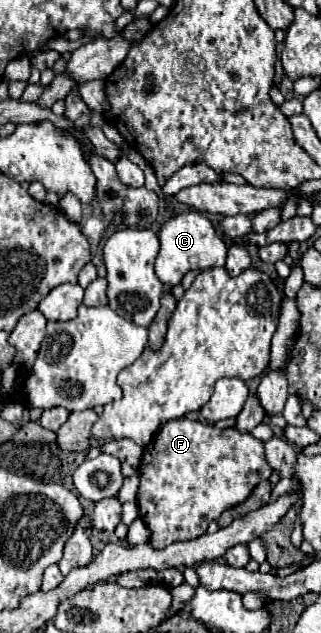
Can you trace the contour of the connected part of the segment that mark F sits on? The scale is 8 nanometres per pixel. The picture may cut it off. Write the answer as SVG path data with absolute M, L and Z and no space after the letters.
M182 417L182 419L174 419L174 421L168 421L168 423L156 433L156 437L152 439L152 443L144 447L144 455L142 455L142 463L140 463L138 507L140 507L140 519L146 523L146 527L148 527L150 533L152 533L152 539L150 539L152 547L160 549L160 547L168 547L168 545L174 543L174 541L188 541L188 539L196 539L196 537L204 535L204 533L206 533L206 527L208 527L210 521L216 521L226 509L236 507L238 503L242 503L242 501L252 493L252 489L254 489L260 481L266 481L270 475L272 475L272 469L268 467L266 457L264 457L264 443L258 441L256 437L252 437L250 433L238 433L234 427L230 427L230 429L216 429L216 427L210 425L210 423L190 421L190 419L186 419L186 417Z

